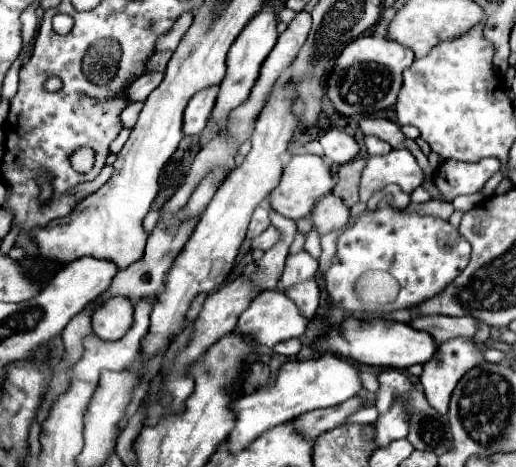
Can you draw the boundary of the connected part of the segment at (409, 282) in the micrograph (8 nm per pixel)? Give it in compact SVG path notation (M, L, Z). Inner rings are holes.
M386 197L376 211L362 213L356 223L338 237L338 253L326 273L326 291L334 305L346 311L396 311L410 309L422 301L438 295L450 281L454 281L470 261L470 245L460 237L448 221L438 217L420 217L404 213L388 205ZM368 271L386 271L400 283L396 301L388 305L366 303L358 293L360 277Z

